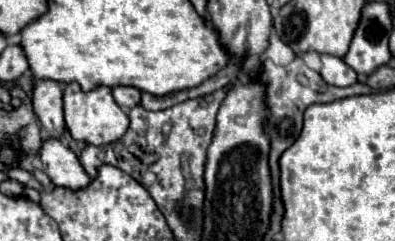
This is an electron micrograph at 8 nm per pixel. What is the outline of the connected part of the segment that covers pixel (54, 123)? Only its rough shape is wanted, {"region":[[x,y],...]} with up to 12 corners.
{"region":[[33,78],[33,110],[53,138],[65,132],[61,86]]}

